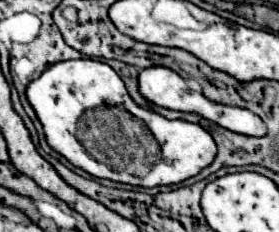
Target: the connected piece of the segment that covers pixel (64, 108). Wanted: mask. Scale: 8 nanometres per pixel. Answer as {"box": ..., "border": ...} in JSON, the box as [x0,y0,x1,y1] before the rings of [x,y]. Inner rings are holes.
{"box":[27,59,217,187],"border":[[[97,59],[53,63],[35,83],[27,85],[27,99],[43,125],[47,143],[93,177],[139,187],[173,185],[197,175],[217,155],[213,137],[201,125],[171,121],[139,107],[129,97],[121,77]]]}

